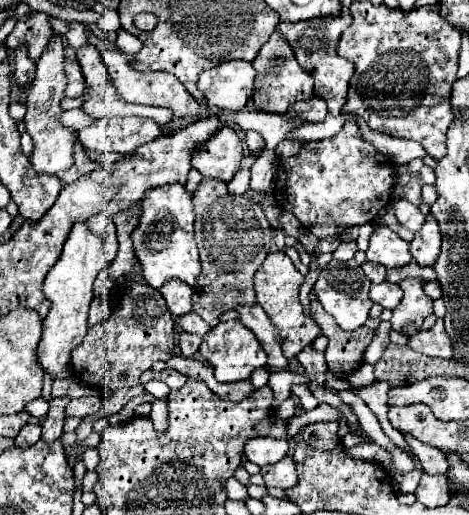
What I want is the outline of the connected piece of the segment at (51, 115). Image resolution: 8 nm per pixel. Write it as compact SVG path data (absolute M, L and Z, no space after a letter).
M52 34L50 42L46 44L46 48L42 50L42 58L38 58L36 62L38 70L36 70L36 78L34 78L34 86L30 90L28 96L28 110L24 116L26 122L26 130L34 140L34 152L30 156L30 164L36 172L40 174L58 174L62 170L68 170L72 166L72 146L74 146L74 136L72 130L60 124L60 100L64 98L64 88L66 88L66 72L64 72L64 46L62 46L62 38L60 34Z

